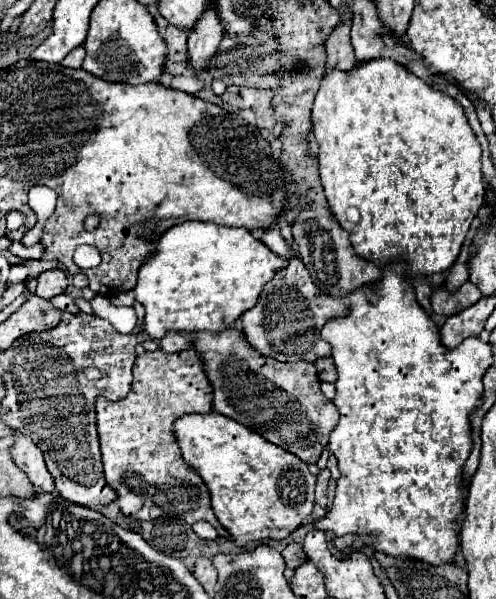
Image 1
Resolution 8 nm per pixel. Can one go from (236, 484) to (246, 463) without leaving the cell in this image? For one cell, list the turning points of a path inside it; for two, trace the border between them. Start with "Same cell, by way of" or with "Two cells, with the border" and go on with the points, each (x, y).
Same cell, by way of (233, 471)

